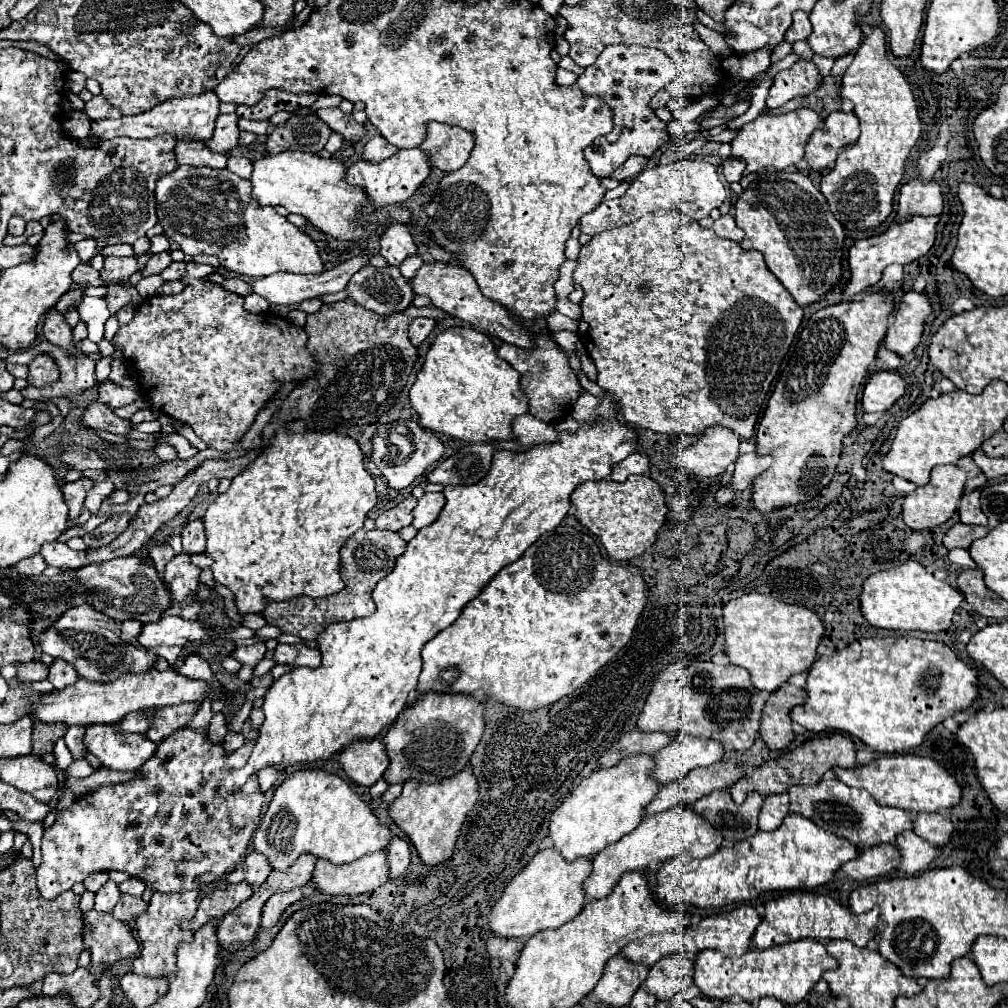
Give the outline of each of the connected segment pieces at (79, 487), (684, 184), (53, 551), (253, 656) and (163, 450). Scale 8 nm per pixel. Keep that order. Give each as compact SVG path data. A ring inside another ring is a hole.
M78 479L78 481L66 483L66 485L62 487L66 505L70 507L70 519L76 519L76 517L82 513L86 493L88 493L88 489L90 489L92 485L94 485L94 481L90 481L90 479Z
M684 159L684 161L664 165L664 167L658 165L652 169L644 169L642 173L638 173L638 177L628 187L624 197L604 201L598 209L584 215L580 219L580 229L582 229L582 233L596 235L596 233L632 223L640 217L654 213L654 211L660 211L660 209L678 209L678 211L682 211L682 213L686 213L698 221L702 217L708 217L712 209L720 207L724 203L724 199L726 199L726 189L722 185L722 181L718 179L716 167L706 163L706 161Z
M60 541L42 545L40 555L46 559L48 565L54 565L54 567L76 569L76 567L88 565L86 551L72 551L68 545L64 545L64 543L60 543Z
M254 643L254 645L248 645L248 647L238 647L232 653L232 657L242 663L242 669L238 673L240 681L248 683L252 679L254 667L264 659L264 653L266 653L266 645L264 643Z
M170 443L158 445L158 447L156 447L156 455L158 455L162 461L174 461L174 459L178 459L178 453L176 453L176 449L174 449Z

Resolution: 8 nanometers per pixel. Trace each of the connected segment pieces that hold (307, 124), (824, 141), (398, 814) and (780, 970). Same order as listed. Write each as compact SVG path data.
M294 115L286 123L276 125L274 131L266 139L266 153L278 155L284 151L302 151L302 153L318 153L324 149L332 129L322 123L316 115Z
M844 111L830 113L824 125L826 131L818 129L810 137L810 143L806 145L806 161L810 163L812 171L822 171L830 167L836 161L838 153L844 147L854 145L860 137L858 117L854 113L844 113Z
M466 767L466 771L460 771L454 779L444 779L442 783L434 785L406 783L402 795L390 805L388 813L392 821L398 825L398 829L404 831L414 843L422 865L426 869L432 869L434 865L448 861L450 855L454 853L460 827L466 821L468 813L472 811L476 799L478 799L478 781L472 775L472 767Z
M800 939L770 949L750 949L740 957L726 957L720 951L700 951L696 957L694 981L702 995L710 999L732 999L740 997L748 1003L762 997L776 997L782 1003L800 1003L812 987L822 979L822 973L836 969L836 959L826 951L824 943L812 939Z

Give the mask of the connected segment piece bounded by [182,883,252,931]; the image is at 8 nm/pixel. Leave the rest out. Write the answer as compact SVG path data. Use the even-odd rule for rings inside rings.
M238 883L238 887L222 887L222 885L218 885L210 895L206 895L200 901L196 917L190 919L190 921L184 921L182 927L190 929L190 931L198 931L208 921L222 919L226 913L236 909L250 895L252 895L252 891L250 891L250 887L246 887L246 883Z

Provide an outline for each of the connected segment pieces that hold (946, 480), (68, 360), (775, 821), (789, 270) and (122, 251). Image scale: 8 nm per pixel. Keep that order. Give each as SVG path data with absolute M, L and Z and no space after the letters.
M938 465L932 471L932 479L928 485L918 487L914 493L904 497L904 523L914 529L914 531L922 531L922 529L930 529L936 525L946 523L960 507L960 497L966 485L966 473L962 469L958 469L956 465Z
M80 321L74 329L72 329L72 341L74 341L74 351L64 351L64 349L60 349L58 345L52 345L52 343L48 343L48 341L42 341L40 345L36 345L36 347L32 347L32 349L28 349L28 351L20 351L16 352L8 356L4 359L6 364L20 364L20 365L28 365L37 355L40 353L46 353L46 355L50 355L52 359L56 359L58 361L58 367L60 367L60 379L58 381L54 381L48 389L38 389L38 391L34 391L34 395L28 395L30 399L52 399L52 397L68 397L68 399L72 399L72 397L78 397L82 391L86 391L86 389L90 389L90 387L94 387L96 385L96 377L94 377L94 367L96 367L96 361L94 359L90 359L90 355L88 353L84 353L82 349L80 349L80 343L84 341L88 337L88 329L86 329L86 323L84 321Z
M770 795L764 799L764 807L762 807L762 815L758 817L758 825L762 831L774 831L782 825L788 813L790 813L790 797Z
M772 171L772 175L760 175L738 197L734 209L736 225L744 231L742 249L760 251L768 269L800 307L822 301L840 281L846 233L830 213L824 195L804 173Z
M117 244L107 246L104 249L100 249L100 254L104 257L108 256L129 257L135 255L133 247L128 244Z

